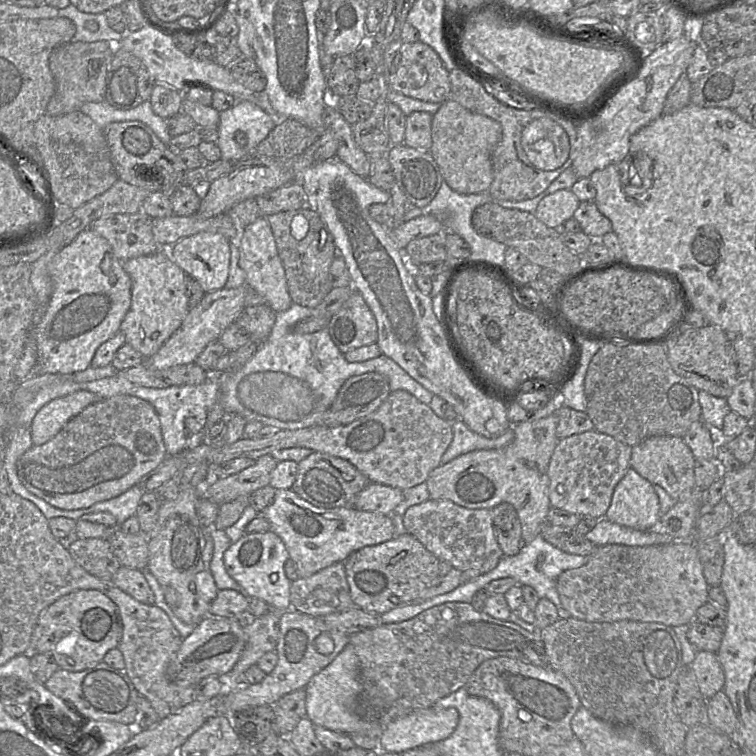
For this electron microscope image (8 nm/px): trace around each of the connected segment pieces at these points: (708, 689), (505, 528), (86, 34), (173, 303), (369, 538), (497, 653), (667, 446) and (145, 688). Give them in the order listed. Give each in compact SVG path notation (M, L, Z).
M698 651L691 665L702 694L710 699L724 689L725 673L717 653Z
M509 503L491 509L496 540L504 556L515 556L523 546L522 527L517 511Z
M69 4L59 9L59 16L70 19L76 26L76 32L71 41L96 42L106 41L118 44L125 34L113 30L107 22L104 13L86 13Z
M169 248L122 262L131 278L132 287L131 305L121 322L120 331L126 343L146 359L157 353L181 326L191 308L186 295L186 273L171 259Z
M292 489L276 490L273 503L258 514L268 520L270 530L285 544L290 559L297 565L299 578L309 577L335 563L344 563L352 553L366 546L395 538L389 515L356 508L324 508L304 500Z
M447 602L432 607L410 620L393 624L381 624L375 628L358 632L349 636L349 645L354 648L354 651L359 659L359 674L362 682L362 692L354 704L354 710L361 718L368 720L368 729L364 730L364 733L354 732L350 734L350 737L356 746L361 747L367 751L381 752L381 735L384 728L391 721L408 711L432 707L439 699L446 697L449 694L464 687L474 671L486 660L497 657L508 657L535 666L552 668L545 651L545 644L541 637L540 630L537 629L536 631L527 631L519 625L509 622L508 620L499 620L493 618L490 615L486 614L484 611L475 610L471 603Z
M653 436L632 447L630 467L652 484L661 486L674 500L696 488L695 458L681 437Z
M110 584L108 597L116 604L123 623L123 636L118 645L125 662L125 673L137 692L146 698L163 719L195 700L194 686L180 686L167 677L167 669L179 651L183 638L167 614L156 605L146 605Z

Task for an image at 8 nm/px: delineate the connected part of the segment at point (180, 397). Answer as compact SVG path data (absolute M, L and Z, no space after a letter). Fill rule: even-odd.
M296 303L285 311L276 312L276 320L267 340L253 357L234 373L212 374L199 385L144 387L130 382L121 374L87 382L75 382L71 375L56 375L56 380L41 388L35 395L33 411L39 411L50 401L80 390L97 394L102 399L116 395L130 395L143 399L155 408L161 423L163 441L168 456L190 450L206 438L205 425L210 408L220 402L226 415L240 415L247 422L259 421L280 430L296 430L320 423L323 414L334 402L343 383L352 376L367 372L385 375L390 390L405 390L424 404L432 404L433 393L405 372L396 362L380 354L363 362L348 362L333 342L327 329L298 334L293 327L312 316L312 309Z

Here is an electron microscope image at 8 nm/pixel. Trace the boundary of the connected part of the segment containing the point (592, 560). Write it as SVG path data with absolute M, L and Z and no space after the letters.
M693 540L650 546L599 546L587 558L585 565L564 571L558 577L556 586L561 604L571 617L587 622L630 620L687 627L695 620L697 610L709 601L709 584Z

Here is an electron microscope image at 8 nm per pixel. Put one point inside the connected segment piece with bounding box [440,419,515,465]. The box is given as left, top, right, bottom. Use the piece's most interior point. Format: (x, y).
(464, 440)

